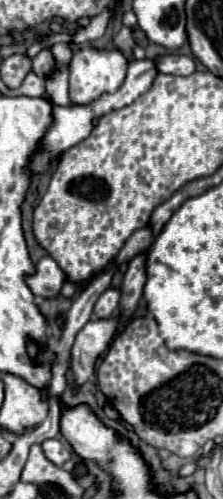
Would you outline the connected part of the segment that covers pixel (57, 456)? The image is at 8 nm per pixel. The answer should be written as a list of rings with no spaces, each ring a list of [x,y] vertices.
[[[57,437],[43,441],[41,447],[43,447],[45,457],[47,457],[49,461],[53,461],[57,467],[61,467],[61,465],[71,457],[71,449],[69,449],[69,445],[67,445],[65,441],[57,439]]]

